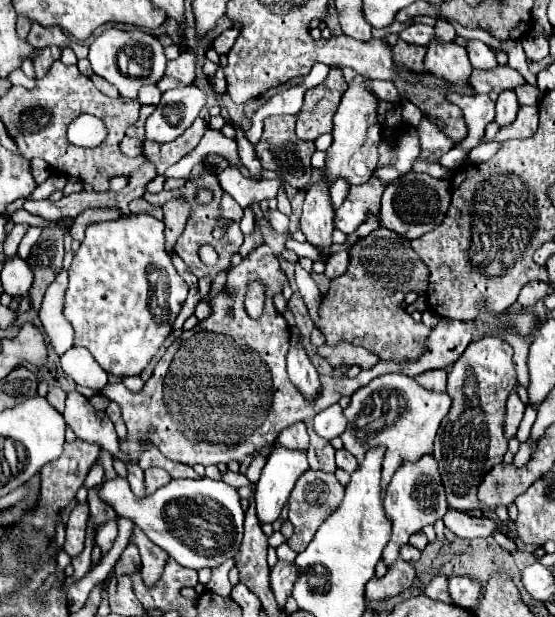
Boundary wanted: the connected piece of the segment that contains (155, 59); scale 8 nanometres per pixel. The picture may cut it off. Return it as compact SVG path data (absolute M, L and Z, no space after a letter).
M117 28L103 30L89 46L89 62L91 62L93 72L97 76L103 76L113 86L117 86L123 98L137 98L137 90L143 84L159 82L167 66L165 48L161 46L161 42L153 34L139 28L131 32L123 32Z

